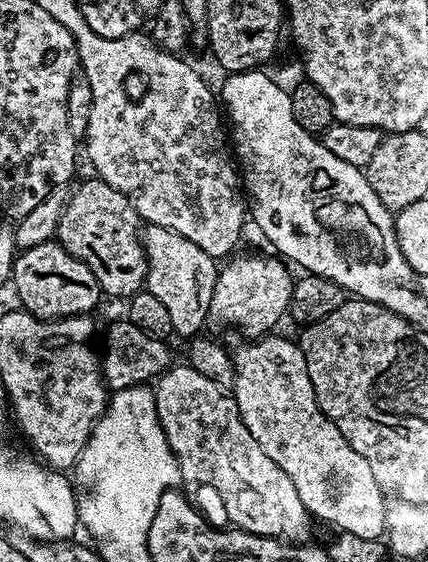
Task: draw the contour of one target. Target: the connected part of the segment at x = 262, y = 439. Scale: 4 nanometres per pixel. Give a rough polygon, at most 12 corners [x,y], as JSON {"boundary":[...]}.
{"boundary":[[298,342],[233,351],[235,404],[339,531],[384,538],[369,461],[325,417]]}

